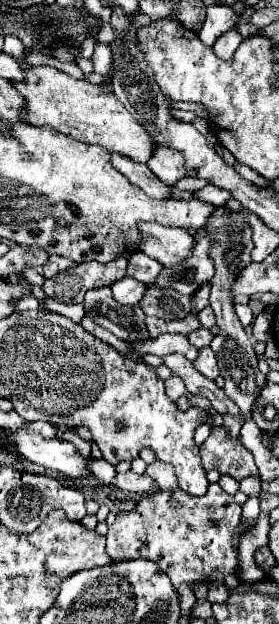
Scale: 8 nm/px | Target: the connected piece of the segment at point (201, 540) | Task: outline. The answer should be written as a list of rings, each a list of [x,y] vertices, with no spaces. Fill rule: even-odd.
[[[210,483],[208,493],[202,497],[186,495],[182,489],[158,489],[142,495],[130,511],[118,513],[106,535],[106,551],[114,561],[156,561],[160,571],[170,577],[174,591],[178,591],[180,583],[206,583],[212,571],[234,575],[240,565],[234,535],[244,535],[254,523],[242,525],[242,505],[218,483]]]

